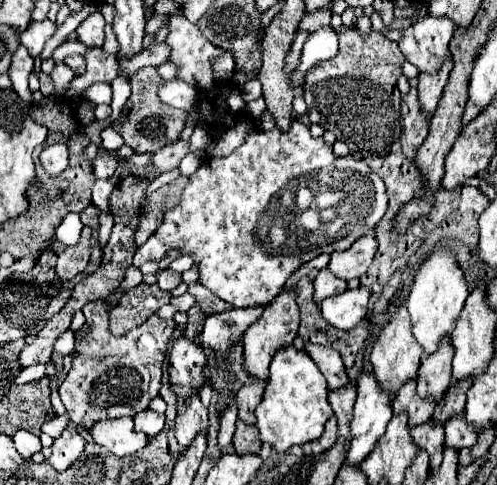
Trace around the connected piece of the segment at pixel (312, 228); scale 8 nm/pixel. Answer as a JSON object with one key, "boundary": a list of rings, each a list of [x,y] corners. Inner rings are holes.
{"boundary":[[[298,119],[292,121],[292,127],[290,127],[288,131],[280,131],[280,129],[262,131],[260,127],[252,127],[250,133],[248,133],[248,137],[244,139],[244,143],[242,143],[238,149],[234,149],[228,157],[206,157],[206,161],[202,161],[202,165],[196,169],[196,173],[192,173],[192,175],[188,177],[188,183],[186,183],[186,189],[182,191],[180,203],[178,203],[174,209],[170,209],[170,211],[164,213],[160,227],[152,233],[152,237],[150,237],[142,247],[136,249],[134,265],[140,267],[140,265],[146,263],[146,261],[156,261],[156,263],[158,263],[158,261],[166,259],[166,257],[170,255],[170,251],[178,251],[180,255],[194,255],[194,265],[198,267],[198,273],[200,273],[200,279],[198,279],[198,281],[200,281],[206,289],[210,289],[216,297],[232,303],[234,307],[250,307],[250,305],[262,305],[262,307],[264,307],[264,305],[268,305],[268,303],[282,291],[282,287],[286,285],[288,277],[290,277],[300,265],[312,261],[312,259],[314,259],[316,255],[320,255],[320,253],[346,251],[358,237],[366,235],[366,233],[370,231],[370,227],[376,227],[376,225],[378,225],[378,221],[380,221],[382,215],[386,213],[386,207],[388,207],[388,195],[386,195],[386,185],[384,185],[384,181],[382,181],[376,173],[372,173],[370,167],[368,167],[362,159],[356,159],[356,157],[352,157],[352,155],[336,157],[334,151],[332,151],[332,145],[324,143],[322,137],[318,137],[318,139],[316,139],[316,137],[310,137],[310,129],[308,129],[306,125],[302,125]],[[302,187],[310,189],[310,193],[314,195],[312,205],[310,205],[310,209],[316,209],[316,213],[318,213],[318,215],[314,215],[314,219],[312,219],[312,215],[302,215],[304,211],[302,211],[302,209],[298,207],[298,203],[296,203],[296,193],[298,193]],[[324,191],[326,191],[326,193],[328,193],[328,191],[338,191],[338,205],[336,205],[336,207],[338,207],[338,217],[320,217],[320,213],[324,213],[324,209],[318,207],[316,197],[318,197],[318,193],[324,193]],[[278,227],[286,229],[286,231],[284,231],[284,237],[276,237],[276,235],[274,235],[276,231],[272,231],[272,229],[278,229]]]}

